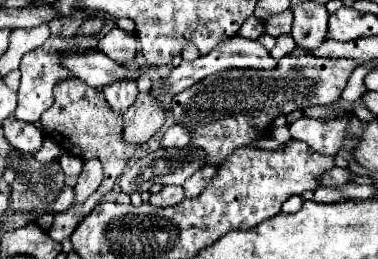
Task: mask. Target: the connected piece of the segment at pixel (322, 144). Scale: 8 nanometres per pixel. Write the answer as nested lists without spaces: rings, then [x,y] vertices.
[[[350,113],[340,115],[338,119],[332,119],[330,123],[322,123],[320,119],[302,117],[294,121],[292,125],[288,125],[288,129],[294,139],[308,143],[316,153],[334,157],[342,149],[348,119],[350,119]]]

